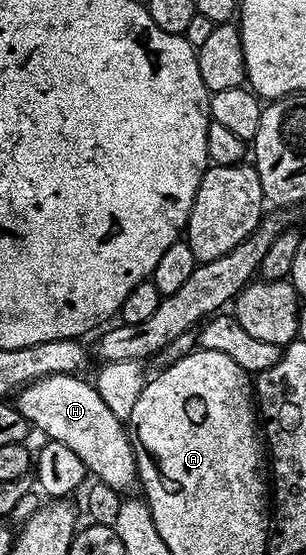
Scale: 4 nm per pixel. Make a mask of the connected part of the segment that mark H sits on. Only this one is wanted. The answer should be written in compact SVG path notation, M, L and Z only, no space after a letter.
M50 373L47 377L36 378L19 394L20 413L35 428L37 425L45 433L45 438L61 441L70 447L70 451L82 459L89 474L97 473L95 476L110 487L127 491L136 477L137 450L133 438L126 425L116 419L110 407L103 402L95 384L75 377L74 373Z

